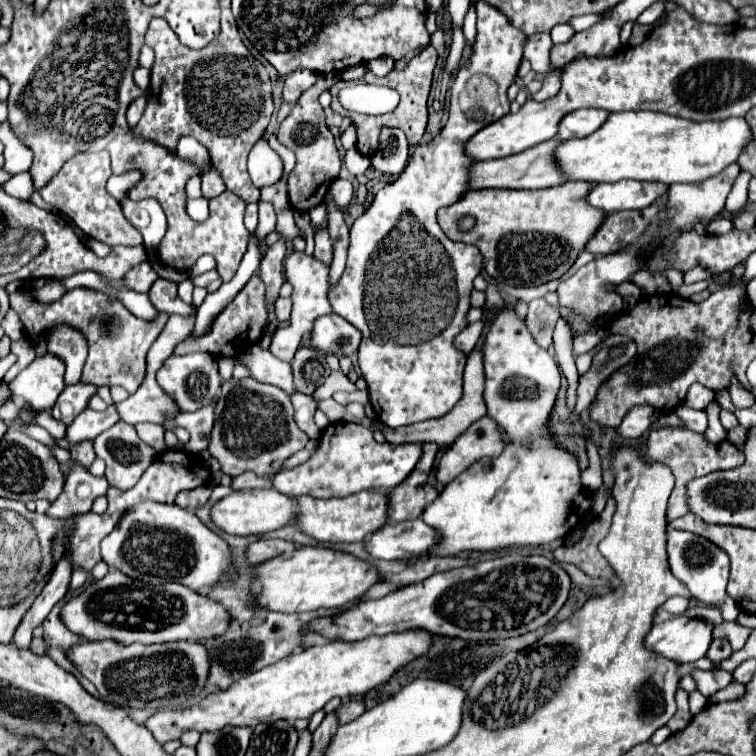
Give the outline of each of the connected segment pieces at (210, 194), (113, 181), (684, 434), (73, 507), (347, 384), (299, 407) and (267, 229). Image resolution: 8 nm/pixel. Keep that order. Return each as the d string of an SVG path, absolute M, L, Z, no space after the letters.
M211 167L209 173L205 173L205 177L201 177L201 179L203 179L201 191L203 191L203 197L205 197L205 199L213 199L213 197L217 197L217 195L221 195L221 193L225 191L223 179L221 179L221 175L219 175L213 167Z
M129 171L123 175L111 175L107 181L107 191L115 197L115 199L123 199L127 197L127 193L141 181L141 173L139 171Z
M659 429L659 431L649 431L645 457L651 459L651 461L665 463L667 467L671 467L671 471L675 475L675 489L671 493L669 511L667 511L669 519L677 519L677 517L683 517L683 515L689 513L689 503L687 503L687 483L689 481L693 481L697 477L703 477L714 471L739 467L745 461L744 454L729 440L725 439L721 443L711 443L711 441L705 441L703 433L693 433L689 429Z
M75 465L73 471L69 473L69 481L65 483L63 493L47 513L51 517L61 517L61 519L89 513L93 501L99 495L105 495L107 487L109 483L105 481L105 477L93 477L87 469Z
M337 371L337 373L331 373L327 379L325 379L325 383L321 385L321 387L317 387L315 389L315 393L313 393L313 399L319 403L319 401L323 401L325 397L331 397L333 393L338 391L347 391L354 392L357 390L355 383L349 381L341 371Z
M293 393L291 395L291 403L293 403L293 409L295 409L295 421L299 425L299 429L303 433L307 433L309 439L317 439L319 437L319 429L317 425L313 423L313 413L317 409L315 401L309 397L309 395L303 395L303 393Z
M259 201L259 225L255 229L255 233L259 235L261 239L261 245L263 245L263 251L265 251L265 235L271 233L275 229L275 211L271 207L271 203L265 203L265 201Z

